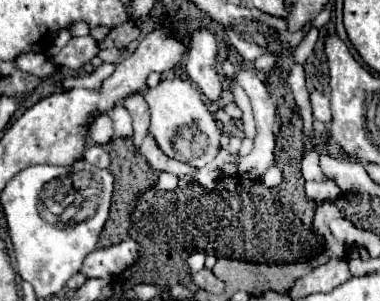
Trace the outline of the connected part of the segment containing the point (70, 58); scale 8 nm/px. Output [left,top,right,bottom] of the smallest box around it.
[50,35,98,69]

